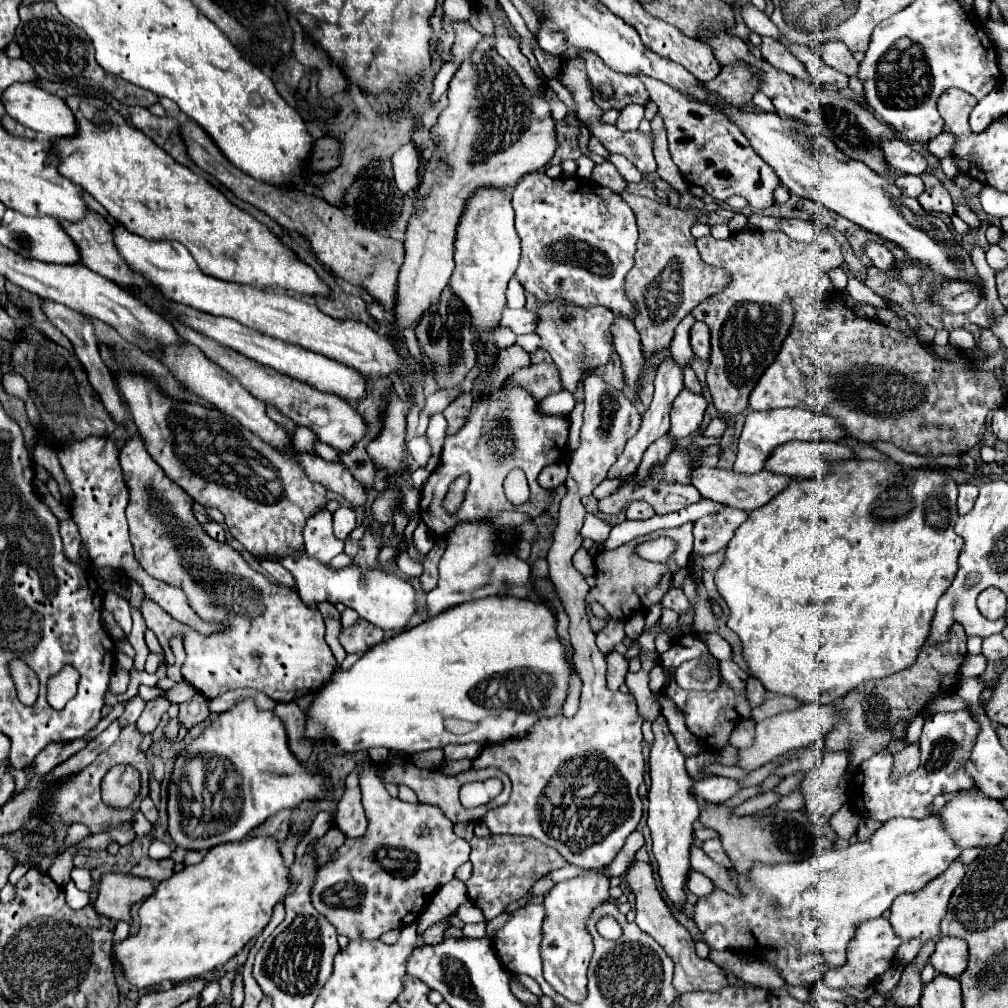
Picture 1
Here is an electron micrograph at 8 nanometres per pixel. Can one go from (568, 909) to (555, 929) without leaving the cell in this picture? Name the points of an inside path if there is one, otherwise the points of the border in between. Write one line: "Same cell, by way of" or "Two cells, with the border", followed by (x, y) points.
Same cell, by way of (559, 918)

